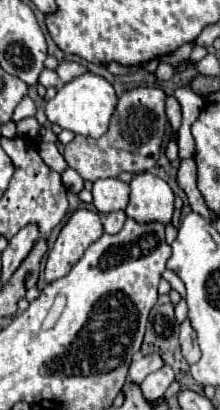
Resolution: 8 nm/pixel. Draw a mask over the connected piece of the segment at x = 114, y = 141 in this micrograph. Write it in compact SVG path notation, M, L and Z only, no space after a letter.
M136 87L122 93L116 111L112 113L110 127L100 139L86 139L76 135L64 151L66 163L86 181L102 177L118 177L122 171L148 171L154 167L162 153L162 143L168 133L166 93L158 87Z

